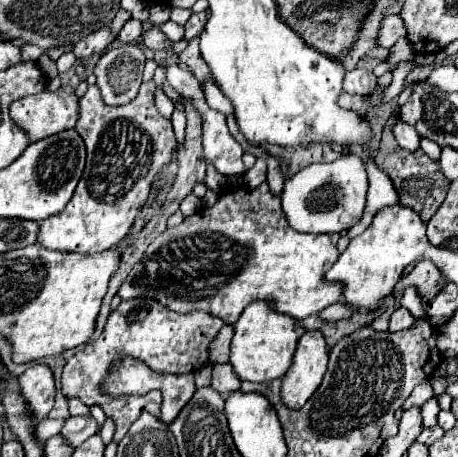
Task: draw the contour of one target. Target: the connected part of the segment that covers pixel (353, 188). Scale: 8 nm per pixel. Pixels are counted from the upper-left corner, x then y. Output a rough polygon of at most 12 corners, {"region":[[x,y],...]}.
{"region":[[349,154],[299,170],[281,200],[297,232],[361,220],[365,164]]}

